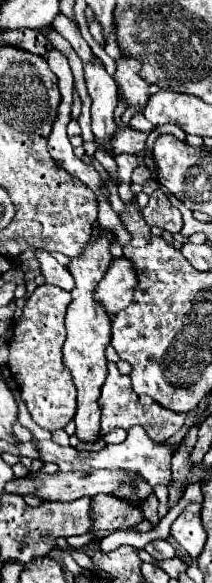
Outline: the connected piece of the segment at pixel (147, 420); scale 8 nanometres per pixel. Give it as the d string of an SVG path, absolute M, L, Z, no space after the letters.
M111 361L107 363L107 379L105 379L105 385L101 387L99 407L101 407L101 435L107 435L117 427L123 427L127 431L127 429L139 425L147 431L147 435L151 439L155 439L155 443L163 443L167 437L175 435L183 427L185 417L187 417L187 413L175 413L175 411L161 407L147 395L137 395L131 387L129 375L121 375L117 365Z

